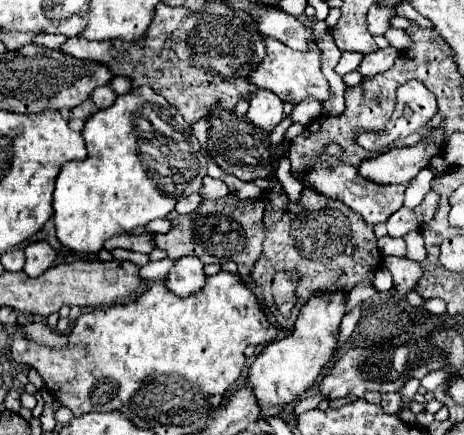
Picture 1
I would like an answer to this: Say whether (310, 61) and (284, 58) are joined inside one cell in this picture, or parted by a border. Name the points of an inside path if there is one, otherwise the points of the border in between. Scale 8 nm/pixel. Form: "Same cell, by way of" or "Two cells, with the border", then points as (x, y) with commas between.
Same cell, by way of (297, 62)

